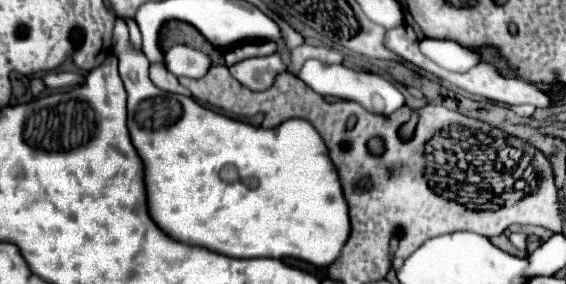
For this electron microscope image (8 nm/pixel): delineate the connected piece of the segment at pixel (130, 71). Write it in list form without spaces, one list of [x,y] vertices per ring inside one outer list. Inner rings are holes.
[[[118,18],[116,26],[114,26],[112,52],[116,54],[116,58],[120,62],[120,76],[122,76],[124,88],[128,92],[128,130],[130,130],[132,144],[138,150],[138,156],[144,164],[144,186],[146,186],[146,198],[148,198],[148,212],[150,212],[150,218],[156,222],[156,226],[160,230],[164,230],[164,234],[168,234],[170,238],[174,238],[178,242],[186,242],[190,246],[202,246],[202,248],[214,250],[214,252],[230,256],[230,258],[300,258],[300,260],[306,260],[314,266],[332,264],[332,260],[336,260],[338,252],[342,250],[342,246],[346,242],[346,236],[350,232],[350,220],[348,220],[348,206],[346,206],[346,200],[342,196],[336,168],[334,168],[332,160],[328,158],[328,152],[324,148],[320,134],[314,132],[314,128],[306,120],[286,120],[284,124],[280,124],[278,128],[272,128],[272,130],[254,128],[250,124],[242,124],[238,120],[230,120],[222,114],[216,114],[216,112],[200,106],[198,102],[194,102],[188,96],[168,94],[168,92],[160,90],[148,78],[148,58],[144,56],[142,50],[138,50],[130,44],[126,30],[122,30],[122,36],[116,38],[116,30],[120,30],[120,28],[128,28],[122,18]],[[224,166],[236,166],[238,178],[234,182],[226,182],[220,178],[220,170]]]

